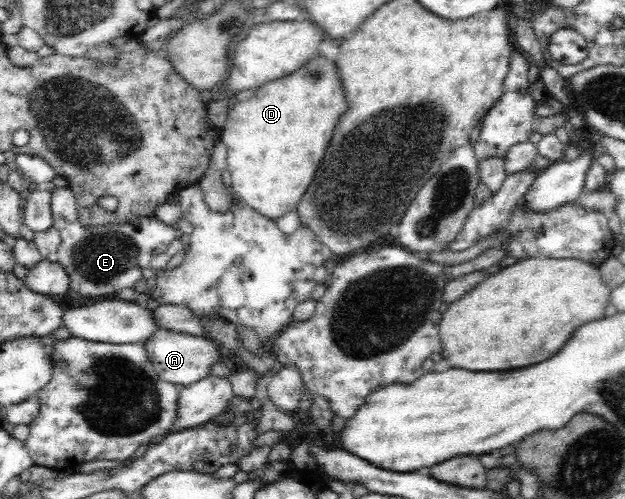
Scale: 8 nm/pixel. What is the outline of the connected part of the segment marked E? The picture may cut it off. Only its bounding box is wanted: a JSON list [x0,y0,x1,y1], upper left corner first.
[51,188,176,296]

